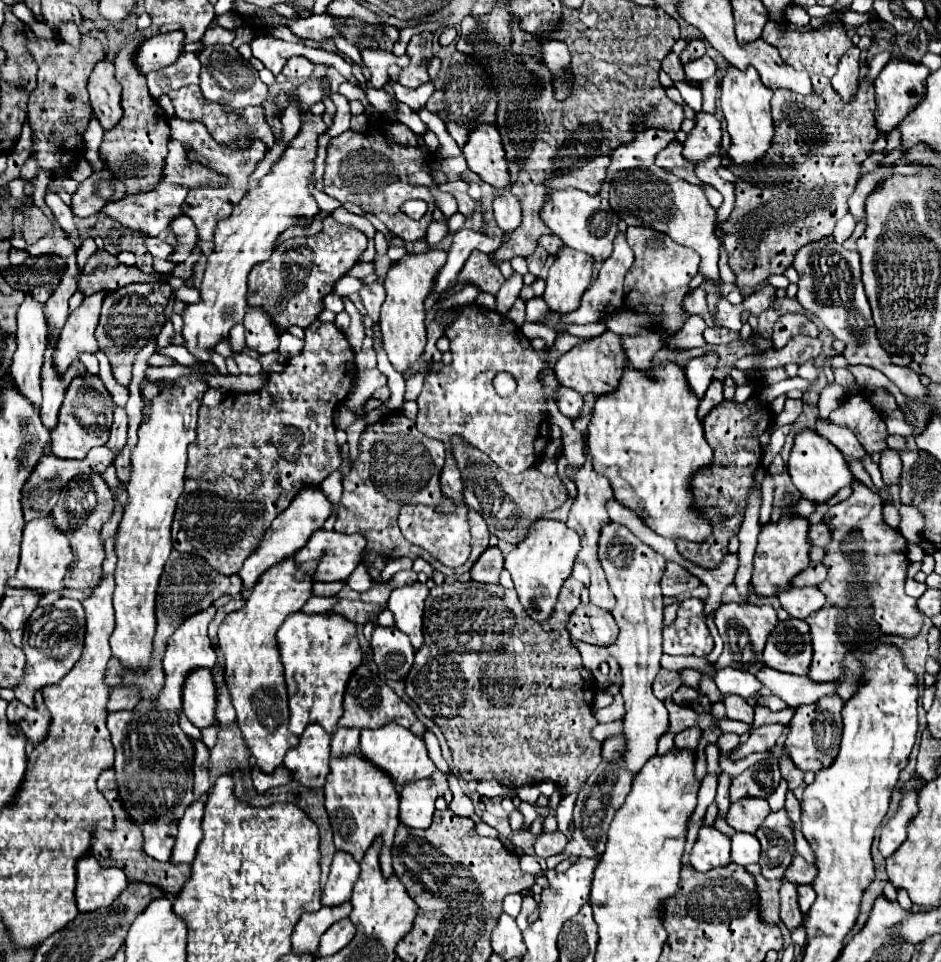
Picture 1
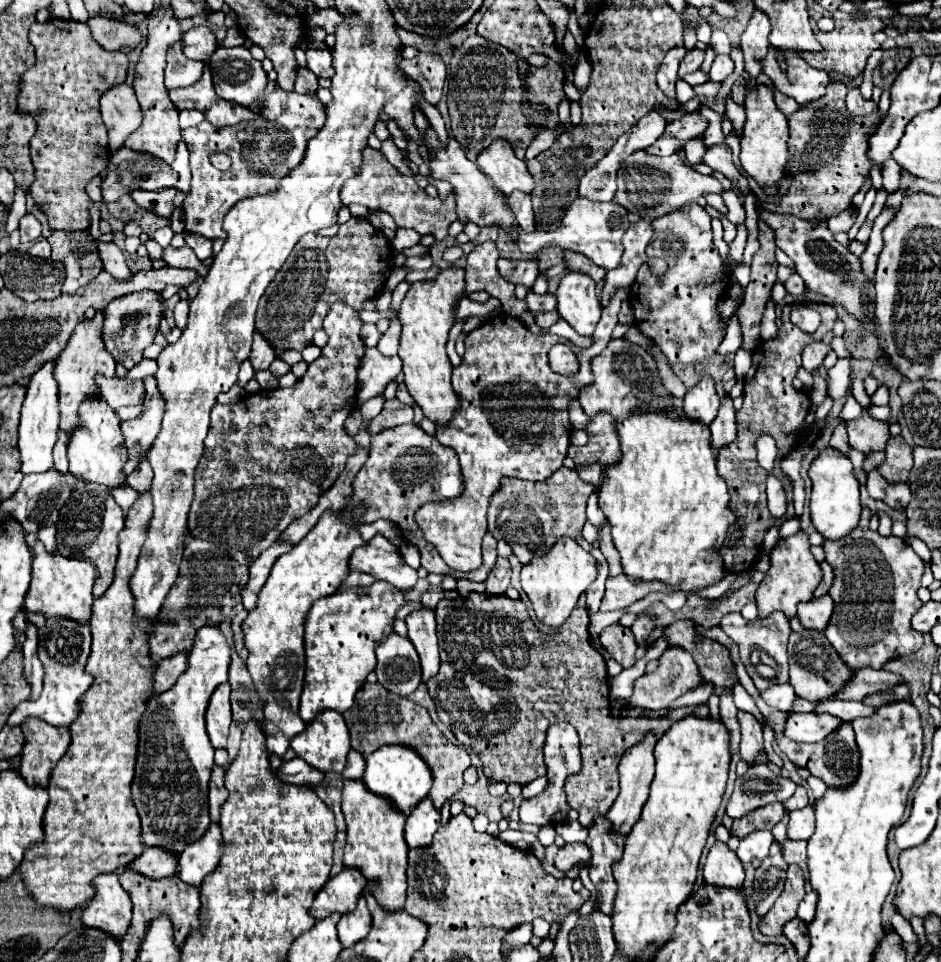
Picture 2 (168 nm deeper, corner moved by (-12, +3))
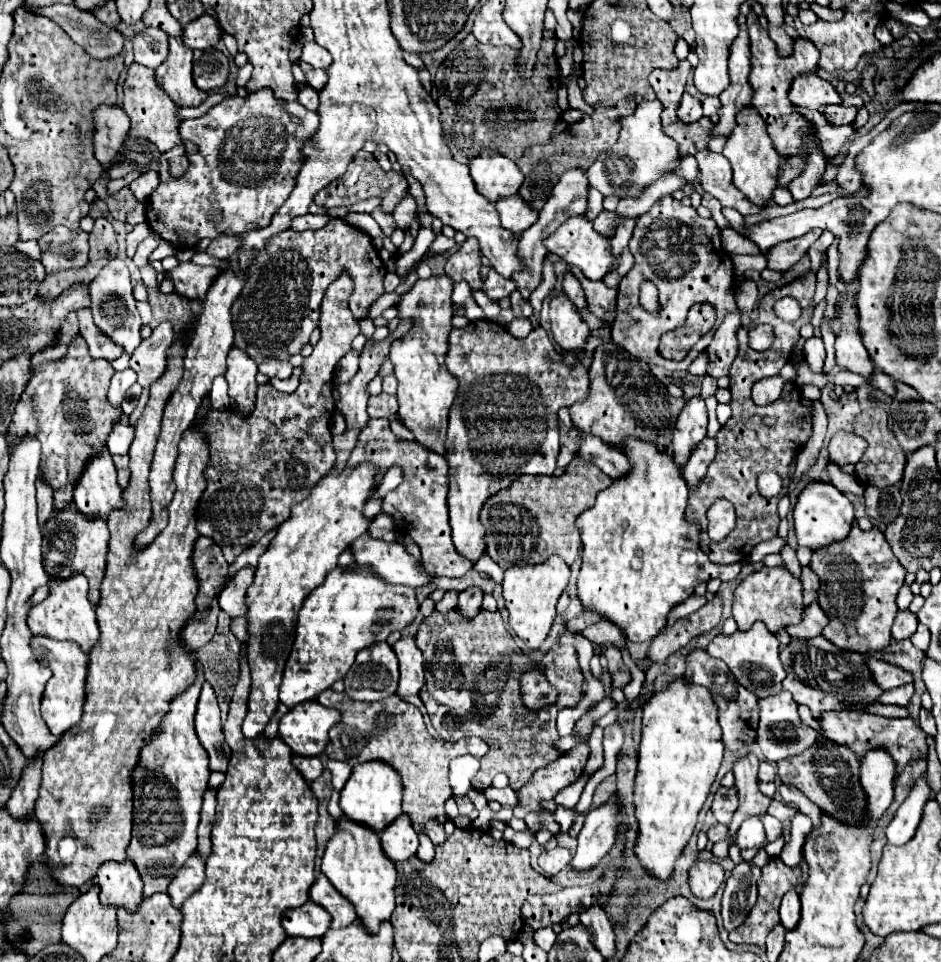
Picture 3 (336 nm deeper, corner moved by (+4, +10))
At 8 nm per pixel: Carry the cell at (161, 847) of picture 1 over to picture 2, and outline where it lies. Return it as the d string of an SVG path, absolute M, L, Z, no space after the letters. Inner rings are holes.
M148 847L140 857L136 857L130 863L130 867L152 879L162 879L178 871L178 859L176 855L168 855L168 851L160 851L158 847Z

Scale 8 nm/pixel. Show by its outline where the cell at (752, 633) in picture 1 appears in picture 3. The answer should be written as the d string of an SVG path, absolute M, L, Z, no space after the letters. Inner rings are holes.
M756 622L748 632L734 632L732 636L716 636L710 646L708 646L708 654L714 658L720 658L728 664L728 668L732 670L732 674L736 676L736 680L750 690L752 694L756 694L758 698L766 698L772 694L778 694L782 690L782 680L786 676L782 662L778 658L780 654L780 644L776 640L776 636L772 636L766 626L762 622Z

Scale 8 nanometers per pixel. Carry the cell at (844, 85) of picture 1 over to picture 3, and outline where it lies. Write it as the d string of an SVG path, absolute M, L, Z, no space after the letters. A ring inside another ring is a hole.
M830 104L826 108L822 108L822 114L826 116L828 124L832 126L842 126L842 124L852 124L856 120L856 108L850 108L850 106L836 106L836 104Z

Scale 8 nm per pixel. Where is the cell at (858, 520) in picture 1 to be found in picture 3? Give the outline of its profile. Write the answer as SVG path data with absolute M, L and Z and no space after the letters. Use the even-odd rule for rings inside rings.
M854 522L844 540L812 552L810 568L820 578L818 604L830 618L830 626L824 628L824 638L842 650L860 654L884 650L892 640L890 628L898 612L896 594L906 578L906 570L892 554L884 534L878 528L862 532Z

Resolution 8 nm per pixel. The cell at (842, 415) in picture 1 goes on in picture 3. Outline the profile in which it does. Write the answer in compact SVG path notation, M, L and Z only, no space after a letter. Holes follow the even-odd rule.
M838 432L832 440L830 440L830 460L838 466L844 464L856 464L864 450L866 450L866 442L864 438L852 434L852 432Z

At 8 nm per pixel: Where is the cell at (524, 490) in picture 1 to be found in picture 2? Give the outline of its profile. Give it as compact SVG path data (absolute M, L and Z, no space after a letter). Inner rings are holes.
M560 467L546 481L530 483L522 479L504 477L500 489L492 495L488 507L488 531L496 539L504 539L512 545L520 563L528 563L536 555L544 555L558 537L576 537L586 523L584 511L588 495L594 491L590 483L584 483L576 469Z

